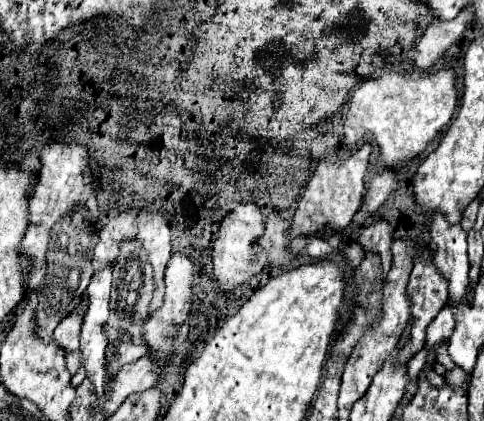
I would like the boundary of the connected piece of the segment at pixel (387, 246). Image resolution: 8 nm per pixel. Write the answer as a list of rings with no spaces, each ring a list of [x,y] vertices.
[[[375,221],[373,225],[365,227],[357,237],[357,243],[363,247],[365,253],[375,253],[381,257],[385,271],[391,267],[391,245],[393,245],[391,233],[393,233],[391,223]]]

